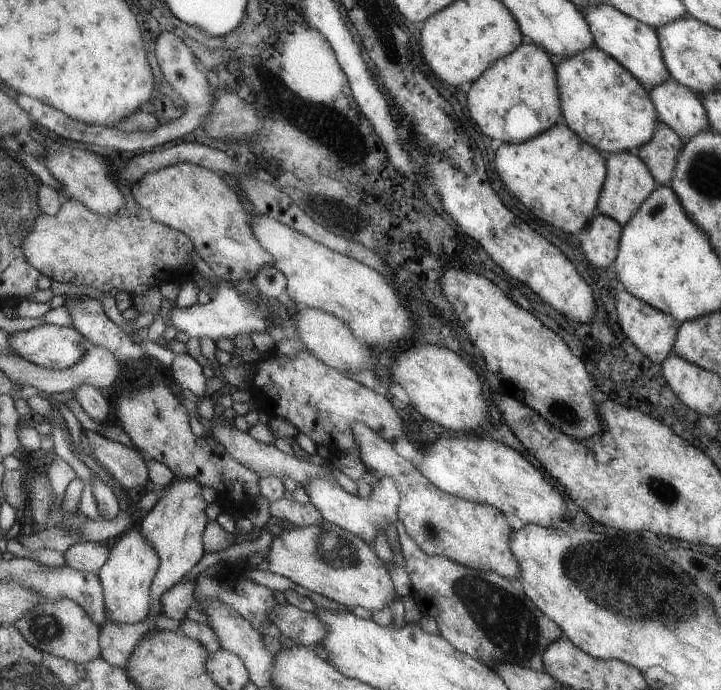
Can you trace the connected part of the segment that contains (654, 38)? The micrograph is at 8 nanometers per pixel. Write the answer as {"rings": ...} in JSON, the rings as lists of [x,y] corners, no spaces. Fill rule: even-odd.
{"rings":[[[608,2],[586,7],[585,9],[582,7],[580,10],[586,16],[589,28],[593,32],[596,40],[594,46],[602,49],[622,65],[625,65],[641,81],[646,90],[651,91],[654,87],[658,87],[672,79],[663,59],[662,44],[658,32],[654,27],[620,12]]]}

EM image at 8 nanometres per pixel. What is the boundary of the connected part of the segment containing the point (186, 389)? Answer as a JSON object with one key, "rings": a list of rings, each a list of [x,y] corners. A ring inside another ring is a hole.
{"rings":[[[182,353],[174,357],[171,362],[174,380],[183,394],[190,395],[194,400],[202,398],[206,390],[207,380],[202,367],[192,355]]]}

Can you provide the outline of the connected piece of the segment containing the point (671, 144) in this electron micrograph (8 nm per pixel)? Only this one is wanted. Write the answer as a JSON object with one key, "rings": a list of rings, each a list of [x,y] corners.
{"rings":[[[658,122],[653,139],[636,151],[656,178],[657,186],[668,186],[674,180],[675,167],[685,146],[684,140],[666,123]]]}

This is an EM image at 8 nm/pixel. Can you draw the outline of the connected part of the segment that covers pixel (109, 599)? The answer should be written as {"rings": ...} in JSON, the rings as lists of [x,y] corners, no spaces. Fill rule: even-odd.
{"rings":[[[140,524],[128,528],[109,550],[108,560],[99,570],[106,596],[107,622],[136,624],[148,616],[151,604],[151,585],[159,571],[161,560],[155,548],[145,539]]]}

